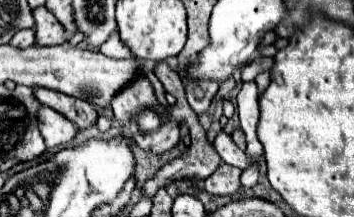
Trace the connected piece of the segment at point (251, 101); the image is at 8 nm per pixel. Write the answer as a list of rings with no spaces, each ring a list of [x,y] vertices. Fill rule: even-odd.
[[[255,81],[244,82],[237,97],[237,110],[240,120],[240,127],[246,135],[246,141],[248,141],[248,149],[246,149],[246,155],[256,161],[264,149],[262,149],[262,143],[258,141],[258,135],[256,135],[256,125],[258,125],[260,113],[258,105],[258,89]]]

